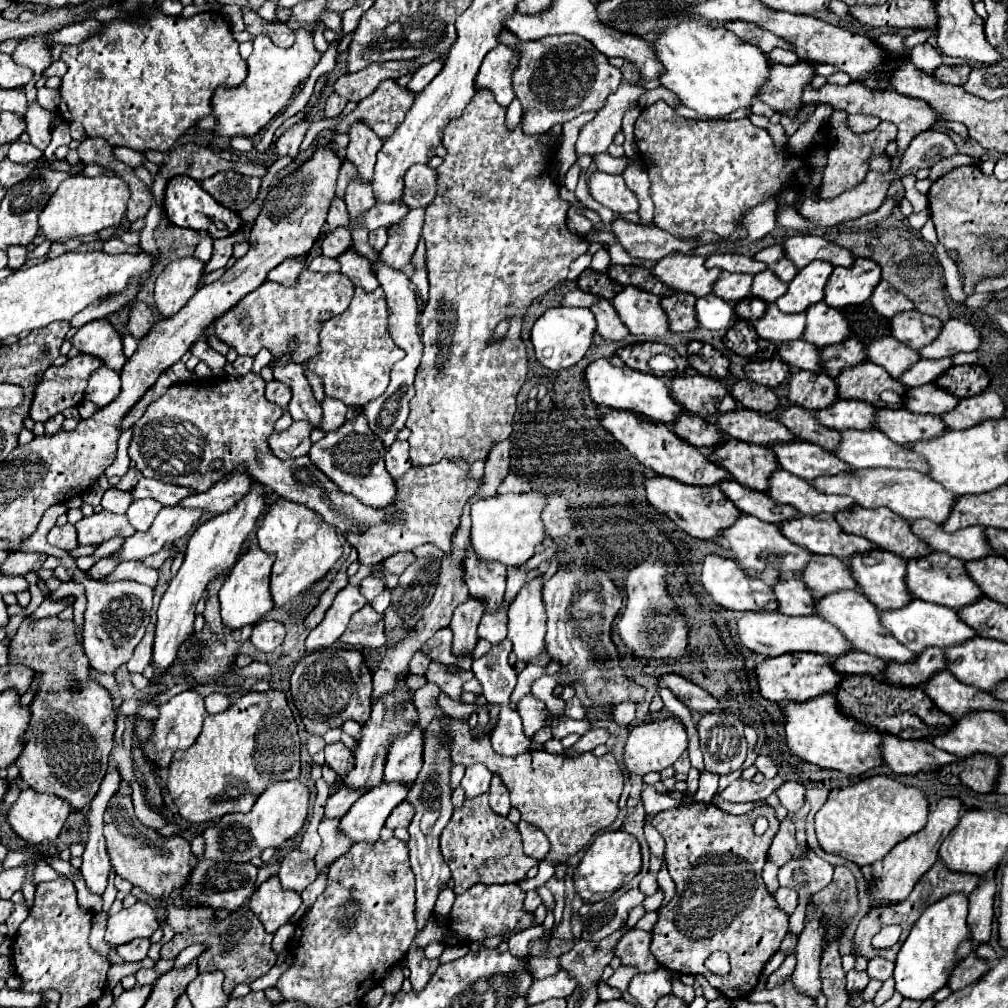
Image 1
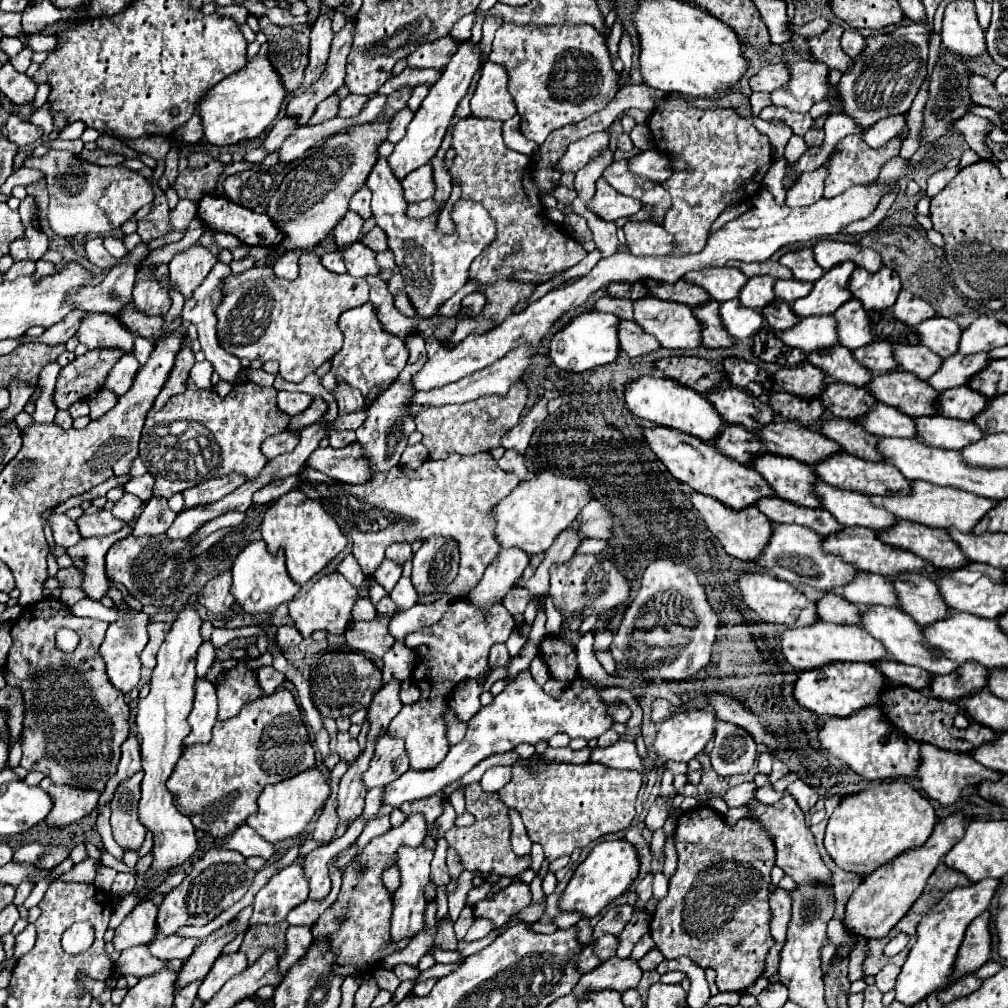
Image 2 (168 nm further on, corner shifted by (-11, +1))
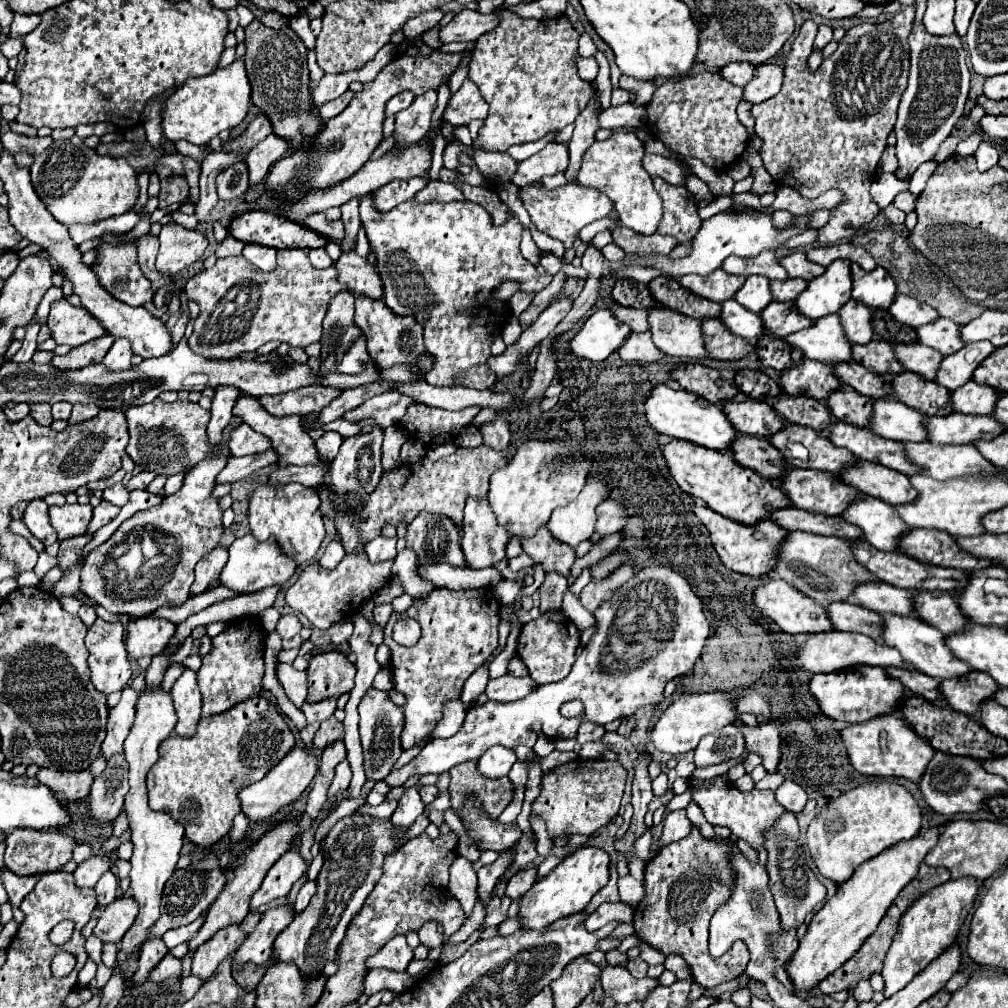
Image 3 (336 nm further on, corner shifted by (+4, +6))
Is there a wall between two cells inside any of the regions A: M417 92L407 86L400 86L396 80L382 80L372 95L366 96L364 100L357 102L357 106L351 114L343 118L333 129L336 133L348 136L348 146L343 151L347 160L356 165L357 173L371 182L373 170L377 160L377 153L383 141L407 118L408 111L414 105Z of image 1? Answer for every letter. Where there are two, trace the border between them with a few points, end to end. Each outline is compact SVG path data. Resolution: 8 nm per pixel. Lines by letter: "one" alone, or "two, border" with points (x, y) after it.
A: two, border (345, 133), (347, 127), (354, 120), (364, 120), (382, 141)

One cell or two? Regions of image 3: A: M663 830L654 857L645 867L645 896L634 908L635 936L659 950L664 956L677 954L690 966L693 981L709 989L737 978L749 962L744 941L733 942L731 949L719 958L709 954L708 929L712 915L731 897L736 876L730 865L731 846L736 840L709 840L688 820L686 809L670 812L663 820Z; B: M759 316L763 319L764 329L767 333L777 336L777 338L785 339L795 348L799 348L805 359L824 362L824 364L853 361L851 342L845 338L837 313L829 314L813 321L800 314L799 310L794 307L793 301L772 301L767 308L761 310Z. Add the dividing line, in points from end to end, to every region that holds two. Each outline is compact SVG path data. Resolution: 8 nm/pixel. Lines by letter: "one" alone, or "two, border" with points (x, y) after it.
A: two, border (692, 825), (690, 831), (685, 836), (666, 843), (657, 853)
B: two, border (813, 321), (806, 328), (789, 333), (784, 338)

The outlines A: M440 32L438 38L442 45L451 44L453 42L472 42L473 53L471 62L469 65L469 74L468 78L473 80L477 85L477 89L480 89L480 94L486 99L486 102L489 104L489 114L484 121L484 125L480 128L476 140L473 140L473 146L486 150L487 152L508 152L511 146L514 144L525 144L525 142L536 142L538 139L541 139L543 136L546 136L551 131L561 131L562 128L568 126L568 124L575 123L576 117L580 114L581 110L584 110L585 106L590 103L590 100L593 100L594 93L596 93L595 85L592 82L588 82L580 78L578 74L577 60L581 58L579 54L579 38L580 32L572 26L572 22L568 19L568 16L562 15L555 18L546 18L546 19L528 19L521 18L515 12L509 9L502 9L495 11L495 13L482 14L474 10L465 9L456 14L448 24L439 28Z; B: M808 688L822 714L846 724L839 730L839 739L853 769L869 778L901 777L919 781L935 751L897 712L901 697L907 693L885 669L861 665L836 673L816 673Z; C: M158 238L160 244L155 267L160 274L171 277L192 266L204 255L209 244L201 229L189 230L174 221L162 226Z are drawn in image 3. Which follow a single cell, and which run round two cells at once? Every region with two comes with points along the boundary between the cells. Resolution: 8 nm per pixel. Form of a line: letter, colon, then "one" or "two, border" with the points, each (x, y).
A: two, border (495, 12), (497, 17), (495, 26), (482, 33), (472, 42)
B: two, border (896, 711), (889, 711), (860, 722), (848, 722), (846, 724)
C: one

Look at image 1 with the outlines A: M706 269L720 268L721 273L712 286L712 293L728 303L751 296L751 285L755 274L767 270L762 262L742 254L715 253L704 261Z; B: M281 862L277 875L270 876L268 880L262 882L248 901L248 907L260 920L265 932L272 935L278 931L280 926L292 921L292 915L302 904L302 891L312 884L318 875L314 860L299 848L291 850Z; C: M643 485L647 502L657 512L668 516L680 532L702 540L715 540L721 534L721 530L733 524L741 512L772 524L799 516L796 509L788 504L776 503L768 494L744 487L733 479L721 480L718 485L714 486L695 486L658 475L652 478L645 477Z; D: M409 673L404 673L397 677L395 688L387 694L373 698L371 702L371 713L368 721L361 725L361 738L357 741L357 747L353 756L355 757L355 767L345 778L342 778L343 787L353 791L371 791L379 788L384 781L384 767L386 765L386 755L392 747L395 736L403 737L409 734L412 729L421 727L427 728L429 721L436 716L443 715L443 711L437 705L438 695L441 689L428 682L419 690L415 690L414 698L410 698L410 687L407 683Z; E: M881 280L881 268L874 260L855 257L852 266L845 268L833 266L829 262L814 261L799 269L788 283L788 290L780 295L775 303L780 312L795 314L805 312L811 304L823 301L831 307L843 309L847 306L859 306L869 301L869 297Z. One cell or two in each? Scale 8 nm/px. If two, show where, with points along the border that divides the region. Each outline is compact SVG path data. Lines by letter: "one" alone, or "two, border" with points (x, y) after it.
A: two, border (721, 271), (745, 272), (752, 277)
B: two, border (277, 875), (280, 884), (285, 889), (292, 889), (300, 893)
C: two, border (718, 485), (717, 487), (741, 511)
D: two, border (413, 699), (412, 703), (416, 708), (419, 726)
E: two, border (835, 266), (827, 277), (823, 288), (823, 300)

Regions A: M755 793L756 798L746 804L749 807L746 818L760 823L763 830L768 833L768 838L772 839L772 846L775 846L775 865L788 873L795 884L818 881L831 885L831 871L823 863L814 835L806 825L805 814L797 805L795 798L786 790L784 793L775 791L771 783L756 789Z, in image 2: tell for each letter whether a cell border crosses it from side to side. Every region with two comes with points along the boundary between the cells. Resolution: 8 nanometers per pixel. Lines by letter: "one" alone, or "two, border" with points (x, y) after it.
A: two, border (784, 793), (770, 804), (764, 804), (755, 799)

